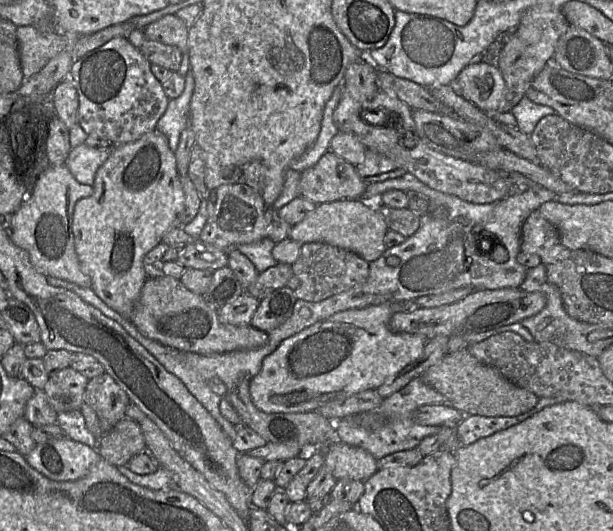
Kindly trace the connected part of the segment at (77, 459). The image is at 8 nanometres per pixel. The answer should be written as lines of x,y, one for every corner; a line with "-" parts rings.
65,435
36,444
25,458
31,467
54,481
80,479
102,460
95,447

